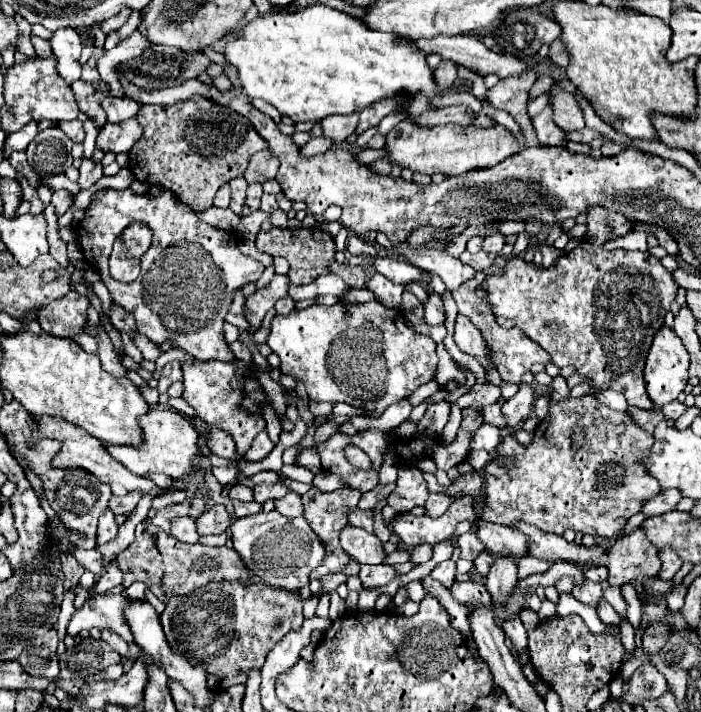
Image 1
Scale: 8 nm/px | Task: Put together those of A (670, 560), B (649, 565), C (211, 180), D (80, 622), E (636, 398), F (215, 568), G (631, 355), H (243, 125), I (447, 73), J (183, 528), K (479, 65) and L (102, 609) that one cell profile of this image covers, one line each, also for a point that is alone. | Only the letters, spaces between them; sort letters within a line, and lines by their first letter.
A
B
C H
D L
E G
F
I
J
K

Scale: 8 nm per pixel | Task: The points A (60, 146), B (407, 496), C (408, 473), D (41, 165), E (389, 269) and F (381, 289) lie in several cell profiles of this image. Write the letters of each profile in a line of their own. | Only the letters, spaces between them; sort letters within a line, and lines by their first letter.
A D
B C
E
F

